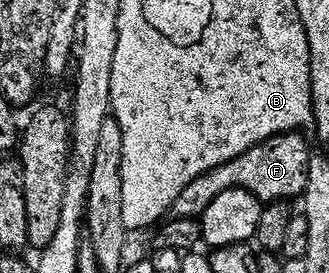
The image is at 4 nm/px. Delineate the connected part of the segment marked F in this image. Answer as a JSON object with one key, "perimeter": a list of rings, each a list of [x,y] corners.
{"perimeter":[[[299,131],[278,133],[241,151],[241,155],[197,175],[197,179],[185,183],[181,195],[173,199],[170,216],[198,218],[199,214],[205,211],[205,207],[209,207],[209,203],[213,203],[213,199],[226,189],[244,189],[264,203],[298,198],[307,186],[307,178],[313,169],[311,145],[303,136]]]}

